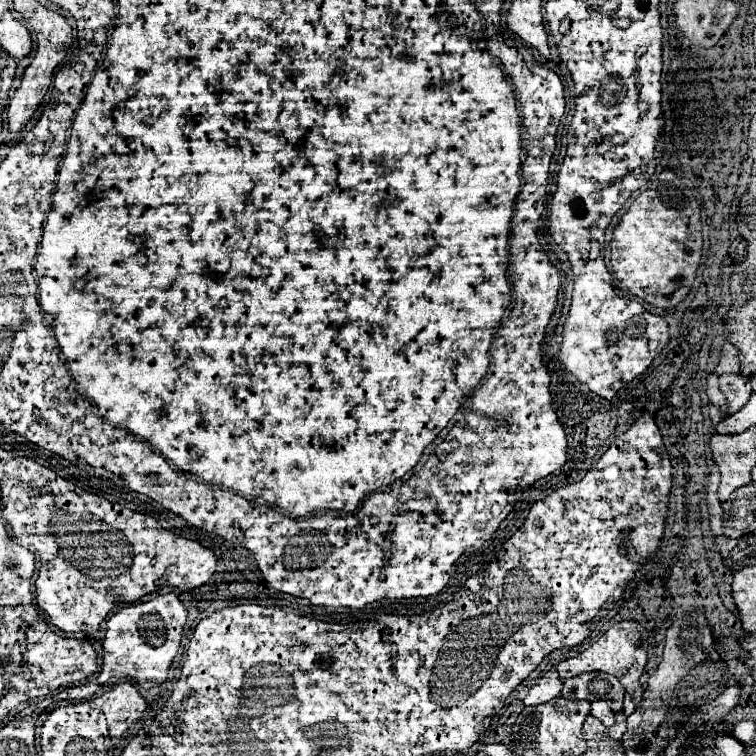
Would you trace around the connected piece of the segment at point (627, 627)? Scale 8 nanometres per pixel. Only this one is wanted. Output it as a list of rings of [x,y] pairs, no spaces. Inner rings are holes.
[[[623,620],[623,622],[615,624],[613,628],[609,628],[603,636],[599,636],[599,640],[591,644],[591,648],[583,650],[581,654],[577,654],[573,658],[561,660],[557,664],[557,672],[559,672],[559,676],[563,680],[573,678],[573,676],[577,676],[581,672],[593,672],[593,670],[613,674],[625,686],[623,714],[631,714],[635,710],[635,706],[639,706],[645,690],[641,682],[639,682],[645,664],[647,664],[647,630],[635,620]]]

